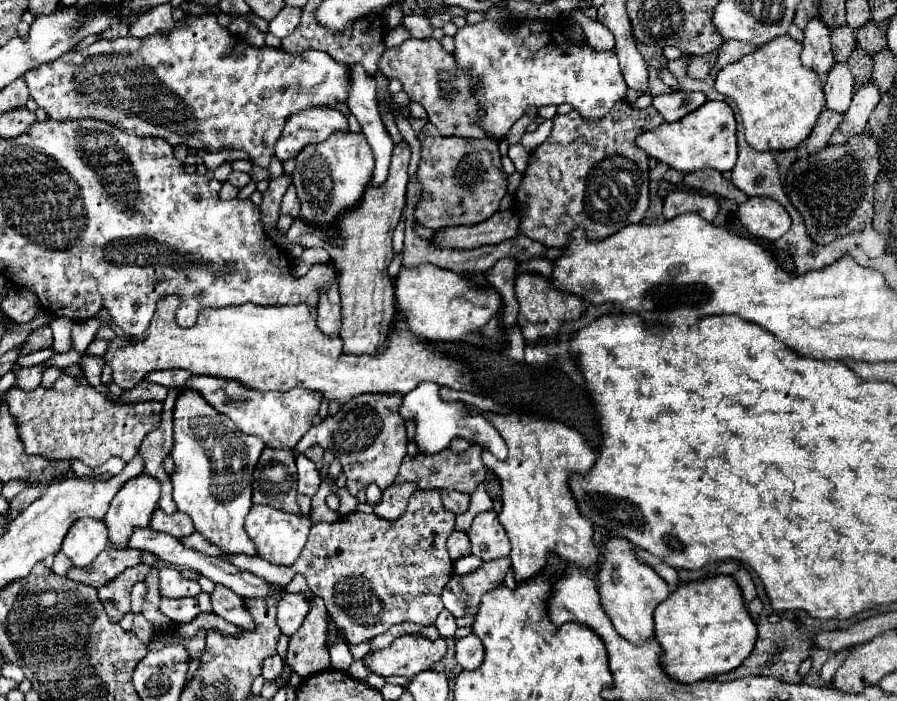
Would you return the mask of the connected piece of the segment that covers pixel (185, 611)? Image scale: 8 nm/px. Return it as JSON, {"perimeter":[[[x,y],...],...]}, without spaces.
{"perimeter":[[[161,599],[159,611],[175,623],[189,623],[199,615],[197,599]]]}

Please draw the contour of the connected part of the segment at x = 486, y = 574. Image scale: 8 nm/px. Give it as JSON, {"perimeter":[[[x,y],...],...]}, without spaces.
{"perimeter":[[[495,559],[487,561],[481,569],[463,575],[463,577],[451,577],[449,583],[443,587],[443,605],[453,617],[465,617],[475,615],[481,605],[481,597],[487,591],[493,591],[503,583],[507,571],[511,569],[511,559]]]}

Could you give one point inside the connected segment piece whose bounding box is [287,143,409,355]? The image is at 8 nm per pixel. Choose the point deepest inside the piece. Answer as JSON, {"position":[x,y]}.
{"position":[367,296]}

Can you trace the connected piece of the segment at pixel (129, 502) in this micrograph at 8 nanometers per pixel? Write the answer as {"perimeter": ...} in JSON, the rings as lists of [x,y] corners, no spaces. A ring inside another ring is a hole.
{"perimeter":[[[141,473],[115,495],[103,517],[109,529],[109,545],[113,549],[127,549],[131,533],[149,525],[159,503],[159,493],[159,483]]]}

